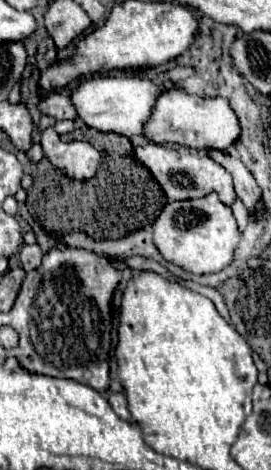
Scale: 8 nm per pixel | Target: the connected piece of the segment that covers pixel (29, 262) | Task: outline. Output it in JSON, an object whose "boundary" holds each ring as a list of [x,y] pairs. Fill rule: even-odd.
{"boundary":[[[24,244],[22,250],[20,250],[20,260],[22,260],[22,268],[28,272],[28,270],[36,270],[40,266],[40,260],[42,260],[42,250],[38,244]]]}

